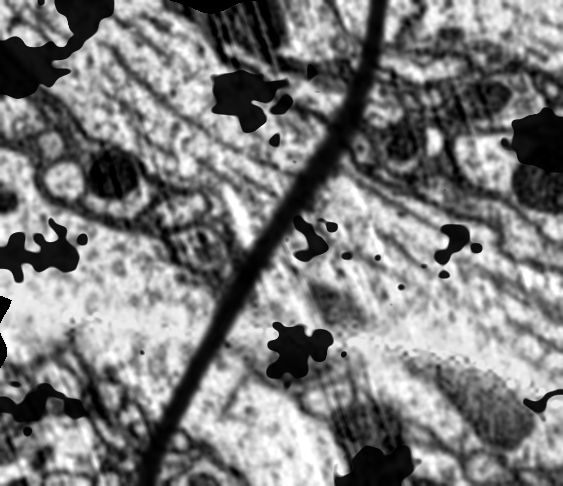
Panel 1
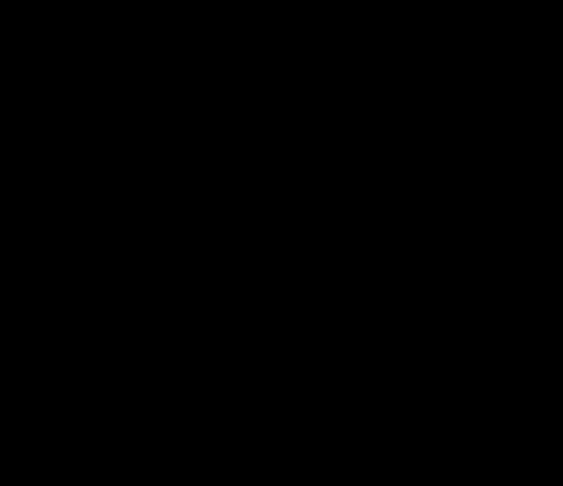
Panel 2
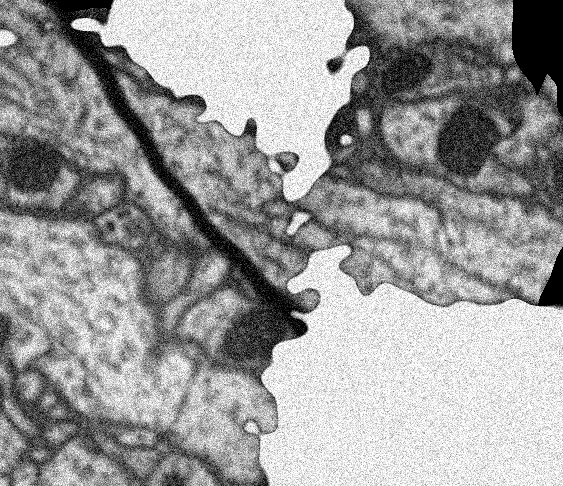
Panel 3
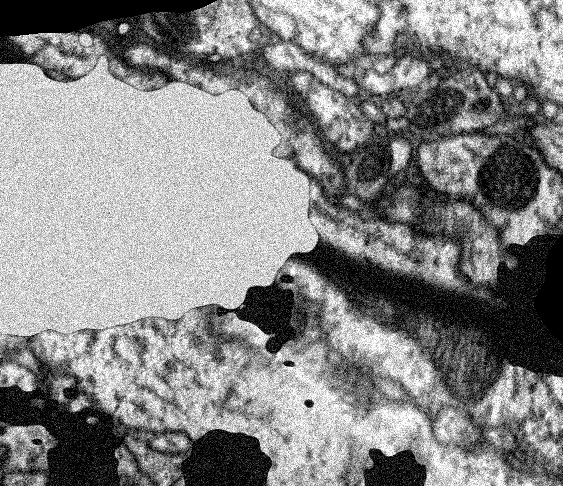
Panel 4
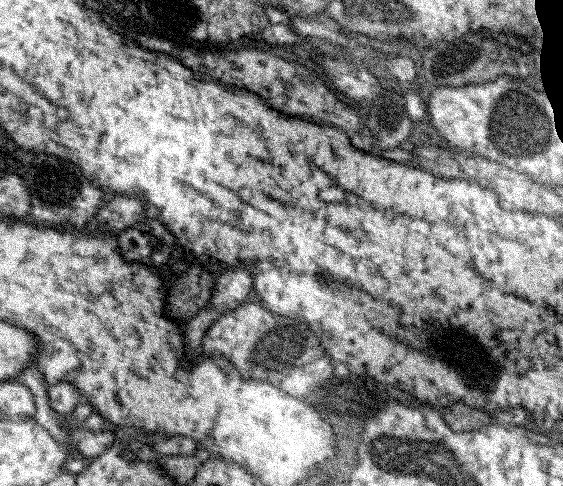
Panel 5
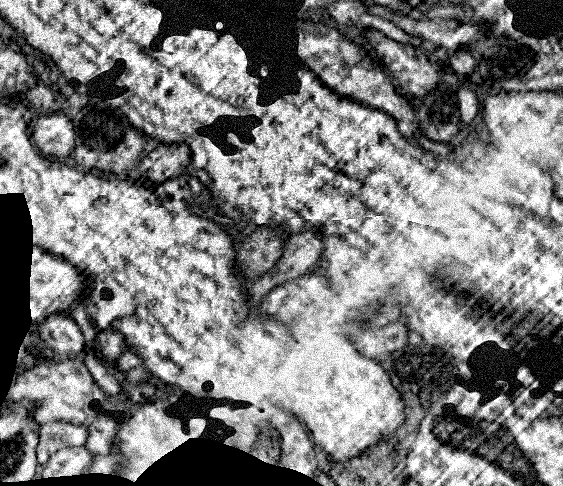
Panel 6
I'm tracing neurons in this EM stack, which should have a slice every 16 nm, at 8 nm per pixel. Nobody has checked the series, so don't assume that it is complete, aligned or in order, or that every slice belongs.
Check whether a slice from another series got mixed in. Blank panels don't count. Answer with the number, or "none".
none

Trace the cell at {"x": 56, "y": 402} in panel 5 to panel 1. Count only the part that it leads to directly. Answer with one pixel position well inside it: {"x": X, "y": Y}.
{"x": 110, "y": 395}

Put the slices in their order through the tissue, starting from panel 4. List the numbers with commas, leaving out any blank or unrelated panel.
4, 1, 6, 3, 5

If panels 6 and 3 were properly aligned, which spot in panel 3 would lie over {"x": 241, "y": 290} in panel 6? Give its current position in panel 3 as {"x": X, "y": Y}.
{"x": 156, "y": 313}

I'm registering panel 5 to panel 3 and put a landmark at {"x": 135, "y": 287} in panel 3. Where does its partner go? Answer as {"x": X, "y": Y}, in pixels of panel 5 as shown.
{"x": 159, "y": 303}

